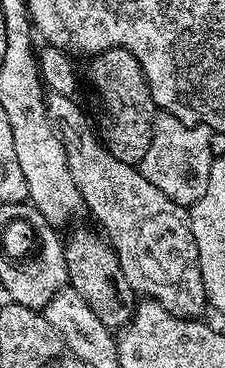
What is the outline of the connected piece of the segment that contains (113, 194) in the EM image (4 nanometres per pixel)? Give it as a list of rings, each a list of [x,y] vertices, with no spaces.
[[[49,92],[46,98],[46,109],[51,122],[58,132],[58,140],[64,145],[64,157],[68,157],[68,171],[80,189],[82,201],[87,212],[94,214],[94,219],[103,227],[105,238],[114,248],[120,261],[120,269],[124,269],[124,277],[128,285],[139,296],[155,299],[168,313],[181,319],[198,319],[202,310],[207,310],[208,300],[204,289],[204,277],[200,277],[200,257],[196,249],[196,241],[190,228],[190,212],[187,208],[176,205],[172,197],[164,197],[148,177],[142,175],[137,166],[116,161],[112,153],[90,131],[88,119],[76,99],[69,95]]]

